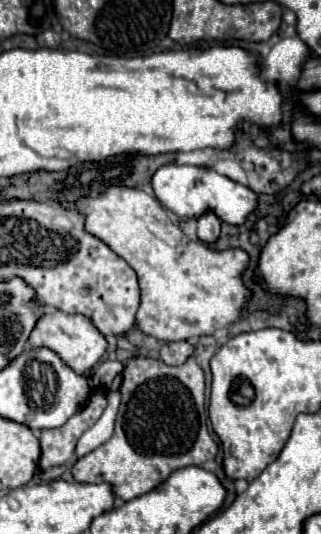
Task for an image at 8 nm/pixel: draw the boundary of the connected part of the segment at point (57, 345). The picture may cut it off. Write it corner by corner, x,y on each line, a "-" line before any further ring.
59,310
45,312
41,316
37,328
31,332
29,344
33,348
45,346
45,348
53,350
73,372
77,372
81,376
89,376
107,350
105,336
93,326
93,322
87,316
81,316
81,314
71,316
71,314
65,314
65,312
59,312

